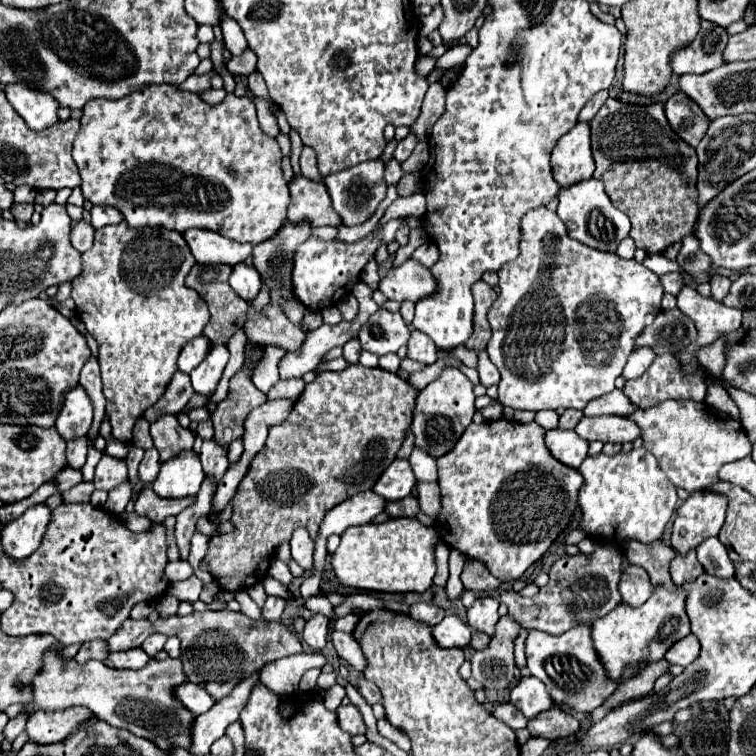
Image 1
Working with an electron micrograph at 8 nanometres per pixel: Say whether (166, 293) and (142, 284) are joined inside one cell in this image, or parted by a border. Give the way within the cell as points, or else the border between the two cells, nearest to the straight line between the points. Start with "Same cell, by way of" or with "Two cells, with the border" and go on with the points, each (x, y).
Same cell, by way of (154, 287)

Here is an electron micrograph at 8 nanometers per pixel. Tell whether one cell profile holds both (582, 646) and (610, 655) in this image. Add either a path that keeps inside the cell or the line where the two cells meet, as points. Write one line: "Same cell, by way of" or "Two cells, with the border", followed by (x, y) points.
Two cells, with the border (592, 629), (592, 640), (595, 644), (596, 652), (599, 653), (600, 660), (606, 665), (606, 672), (608, 672), (608, 675)

